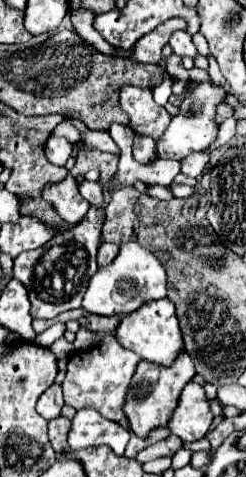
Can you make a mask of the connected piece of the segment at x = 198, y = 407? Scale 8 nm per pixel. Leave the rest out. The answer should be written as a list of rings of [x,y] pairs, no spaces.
[[[191,379],[181,391],[181,397],[169,417],[167,427],[183,441],[199,441],[205,437],[211,421],[213,413],[209,409],[207,395],[203,387]]]

